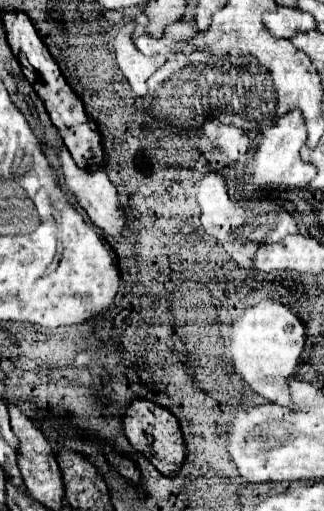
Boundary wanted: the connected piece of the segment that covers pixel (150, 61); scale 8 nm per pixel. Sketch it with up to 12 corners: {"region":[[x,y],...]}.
{"region":[[132,22],[114,36],[116,62],[130,88],[144,96],[146,80],[160,68],[160,56],[148,58],[130,38]]}

